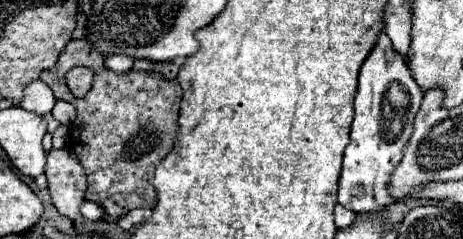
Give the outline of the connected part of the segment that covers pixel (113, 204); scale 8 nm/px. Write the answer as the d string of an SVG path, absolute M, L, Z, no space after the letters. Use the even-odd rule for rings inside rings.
M74 39L62 51L58 63L46 69L40 79L50 85L56 99L68 101L76 107L76 119L70 127L70 137L76 141L74 153L88 177L86 199L102 205L106 217L118 221L126 211L136 207L154 209L156 189L152 185L158 163L172 151L174 137L178 133L180 115L180 85L156 75L154 85L148 85L148 73L128 71L114 73L104 65L104 53L92 49L92 41ZM84 65L94 71L94 85L86 97L74 97L64 83L64 75L70 67ZM138 93L146 93L148 101L134 101Z

